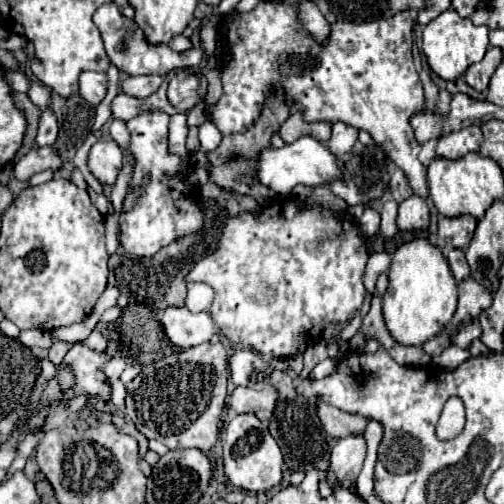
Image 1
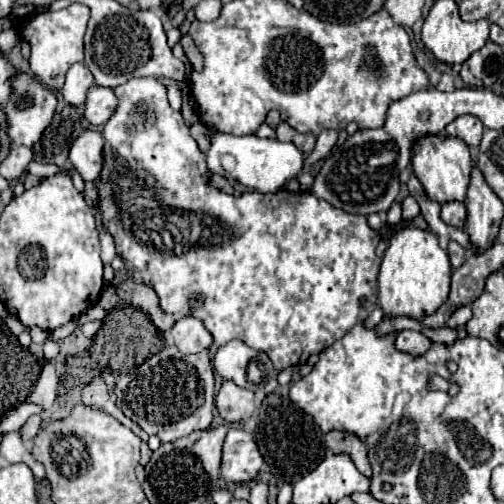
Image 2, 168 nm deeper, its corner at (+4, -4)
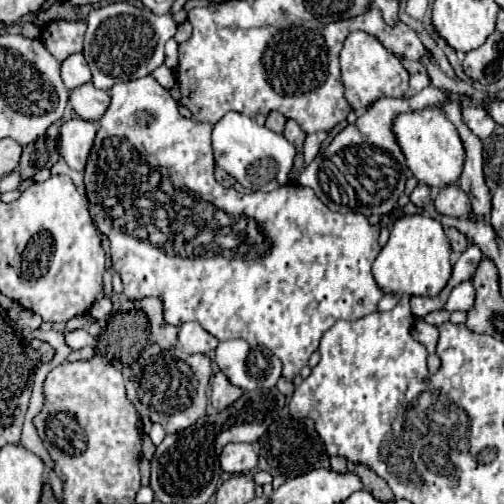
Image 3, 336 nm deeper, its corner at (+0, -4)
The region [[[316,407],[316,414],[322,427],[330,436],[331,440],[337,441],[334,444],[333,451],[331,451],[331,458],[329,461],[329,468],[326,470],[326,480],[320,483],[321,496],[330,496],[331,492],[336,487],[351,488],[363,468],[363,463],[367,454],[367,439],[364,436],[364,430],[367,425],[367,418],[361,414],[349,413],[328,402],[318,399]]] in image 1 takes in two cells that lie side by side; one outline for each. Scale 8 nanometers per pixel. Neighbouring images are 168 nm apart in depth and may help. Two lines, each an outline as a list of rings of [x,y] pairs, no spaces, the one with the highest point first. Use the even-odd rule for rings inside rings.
[[[320,398],[315,407],[317,417],[331,440],[364,433],[368,420],[365,416],[340,410]]]
[[[364,433],[348,434],[336,439],[331,451],[326,480],[320,483],[321,496],[330,496],[336,487],[351,488],[363,468],[367,454],[367,439]]]

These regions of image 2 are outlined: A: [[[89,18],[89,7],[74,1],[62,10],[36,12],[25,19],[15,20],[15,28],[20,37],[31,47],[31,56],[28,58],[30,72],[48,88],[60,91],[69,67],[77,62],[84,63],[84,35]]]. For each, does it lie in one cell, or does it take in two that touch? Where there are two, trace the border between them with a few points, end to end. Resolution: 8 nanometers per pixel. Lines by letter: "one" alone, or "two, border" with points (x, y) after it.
A: one

